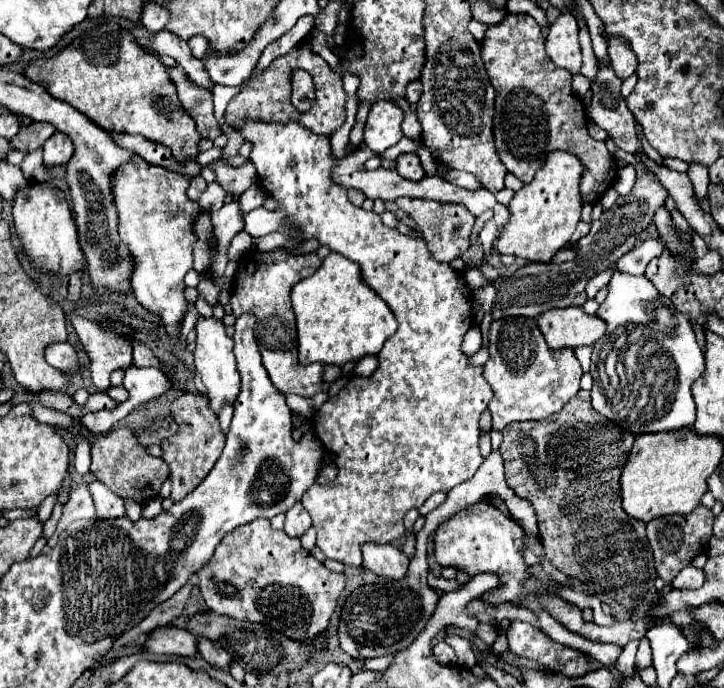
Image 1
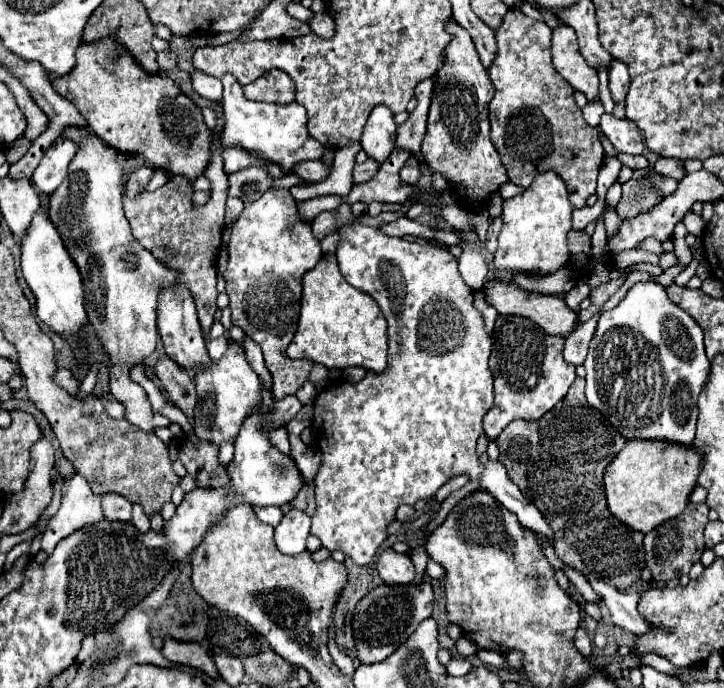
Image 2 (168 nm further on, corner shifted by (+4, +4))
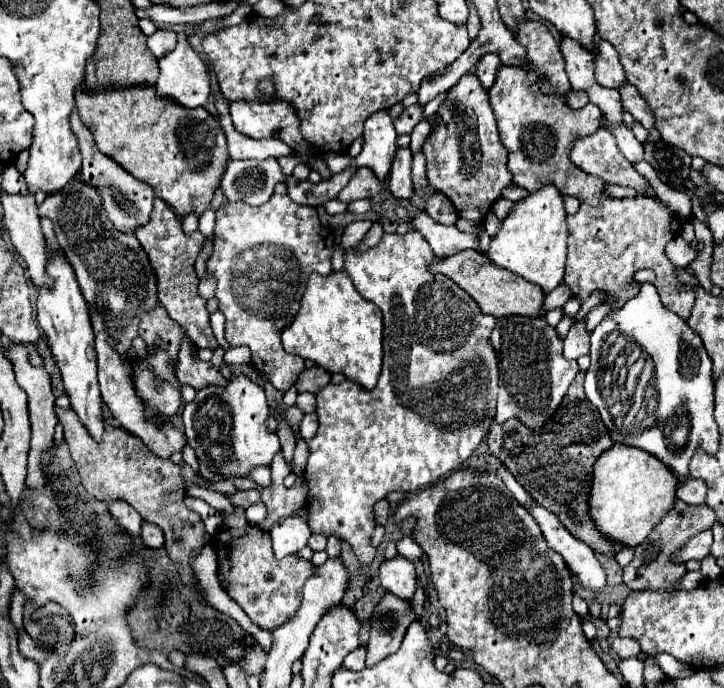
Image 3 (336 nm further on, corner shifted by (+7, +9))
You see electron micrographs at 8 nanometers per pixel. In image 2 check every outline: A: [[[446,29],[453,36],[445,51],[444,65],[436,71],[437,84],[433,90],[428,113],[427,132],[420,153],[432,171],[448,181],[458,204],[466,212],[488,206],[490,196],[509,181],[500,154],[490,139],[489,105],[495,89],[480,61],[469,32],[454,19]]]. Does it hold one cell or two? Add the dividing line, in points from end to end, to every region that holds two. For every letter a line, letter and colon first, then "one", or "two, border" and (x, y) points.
A: one

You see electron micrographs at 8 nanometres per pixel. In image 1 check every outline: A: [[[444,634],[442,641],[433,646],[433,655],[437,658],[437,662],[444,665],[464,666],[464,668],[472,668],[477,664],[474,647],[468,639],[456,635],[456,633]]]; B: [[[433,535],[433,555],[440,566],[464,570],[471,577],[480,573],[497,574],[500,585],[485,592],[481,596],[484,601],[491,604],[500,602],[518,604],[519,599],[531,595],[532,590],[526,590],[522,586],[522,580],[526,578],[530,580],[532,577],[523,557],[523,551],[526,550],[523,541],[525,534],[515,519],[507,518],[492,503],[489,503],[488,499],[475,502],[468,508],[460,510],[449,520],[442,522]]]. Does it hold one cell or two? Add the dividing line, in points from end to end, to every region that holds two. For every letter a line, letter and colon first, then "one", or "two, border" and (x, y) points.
A: two, border (442, 640), (455, 652), (456, 663)
B: one

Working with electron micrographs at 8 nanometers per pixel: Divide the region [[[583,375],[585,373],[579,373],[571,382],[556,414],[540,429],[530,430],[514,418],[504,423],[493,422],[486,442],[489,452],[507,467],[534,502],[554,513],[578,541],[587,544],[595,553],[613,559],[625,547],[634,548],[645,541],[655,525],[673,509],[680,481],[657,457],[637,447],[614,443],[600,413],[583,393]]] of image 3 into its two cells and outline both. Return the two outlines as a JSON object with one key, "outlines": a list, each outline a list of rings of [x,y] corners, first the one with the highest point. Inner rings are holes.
{"outlines":[[[[579,373],[571,382],[556,414],[540,429],[530,430],[514,418],[504,423],[493,422],[486,442],[489,452],[507,467],[534,502],[554,513],[578,541],[587,544],[595,553],[613,559],[626,546],[612,541],[600,531],[589,513],[589,497],[593,486],[593,465],[601,453],[614,445],[614,441],[600,413],[583,393],[583,375],[585,373]]],[[[614,443],[593,465],[589,513],[606,537],[634,548],[673,509],[679,485],[677,474],[657,457],[637,447]]]]}

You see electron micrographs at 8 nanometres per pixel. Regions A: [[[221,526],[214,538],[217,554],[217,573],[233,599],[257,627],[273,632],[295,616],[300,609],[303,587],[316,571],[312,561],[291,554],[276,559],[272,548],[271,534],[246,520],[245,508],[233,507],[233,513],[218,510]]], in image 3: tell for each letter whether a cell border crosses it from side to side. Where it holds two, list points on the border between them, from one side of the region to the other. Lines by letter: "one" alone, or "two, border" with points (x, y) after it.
A: one

